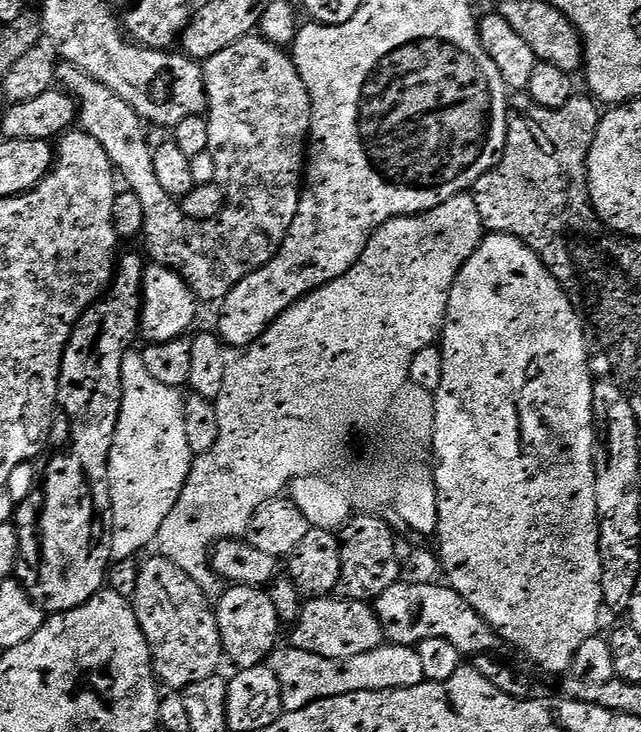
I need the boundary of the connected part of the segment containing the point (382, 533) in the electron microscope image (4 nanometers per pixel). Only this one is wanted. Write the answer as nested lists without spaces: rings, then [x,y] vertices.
[[[356,514],[339,529],[338,535],[342,554],[339,591],[345,597],[368,602],[390,590],[390,586],[401,583],[402,557],[396,553],[396,536],[386,521]]]

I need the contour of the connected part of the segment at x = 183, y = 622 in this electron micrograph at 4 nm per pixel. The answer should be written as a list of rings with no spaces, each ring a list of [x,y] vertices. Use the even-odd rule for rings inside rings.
[[[152,554],[136,576],[136,589],[130,595],[130,603],[152,651],[155,675],[165,689],[183,690],[221,671],[224,648],[220,645],[213,605],[186,570],[178,570],[174,562]]]

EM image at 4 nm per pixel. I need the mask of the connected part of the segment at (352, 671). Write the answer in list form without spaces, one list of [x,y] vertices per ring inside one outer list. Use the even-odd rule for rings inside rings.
[[[385,642],[374,650],[366,650],[366,654],[339,660],[322,658],[318,654],[310,654],[291,646],[280,646],[270,657],[270,667],[274,670],[274,678],[278,678],[284,712],[293,712],[319,700],[338,698],[342,694],[406,690],[423,684],[425,678],[422,674],[422,662],[425,657],[416,652],[419,651],[415,647],[407,648],[401,644]]]

